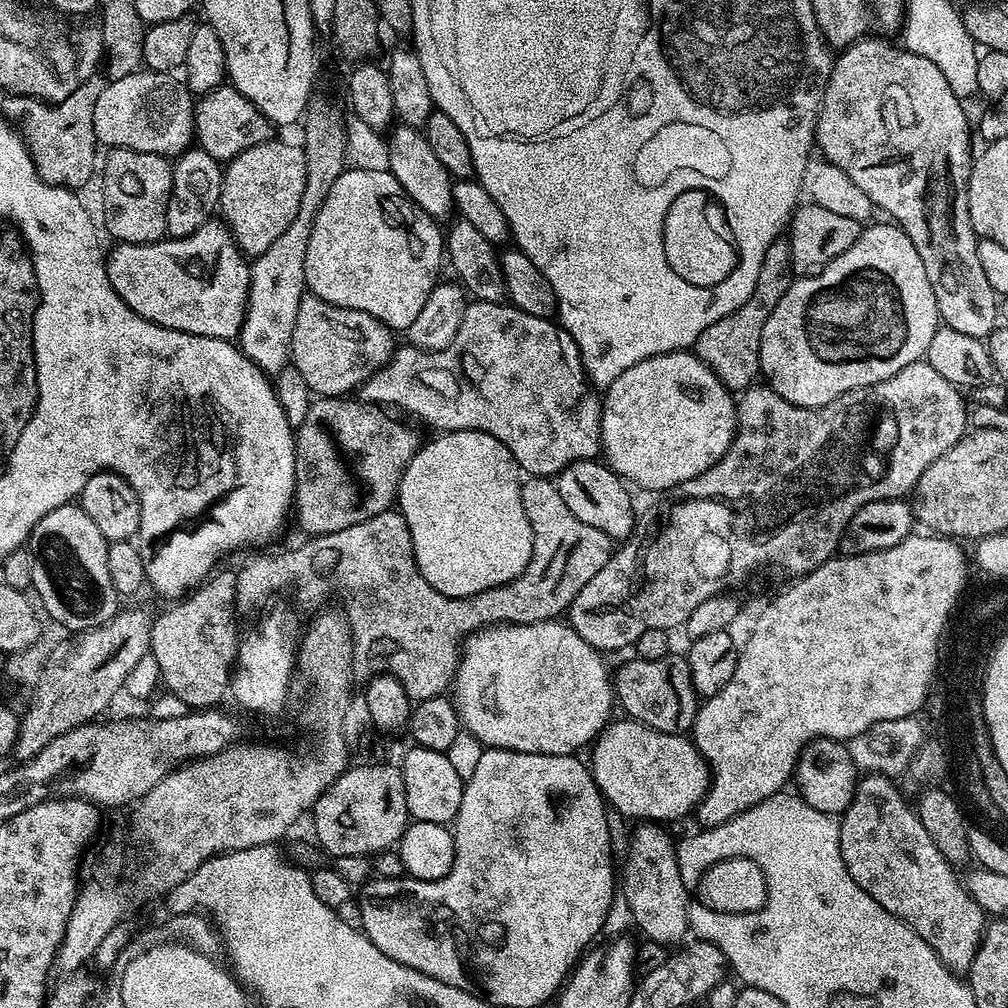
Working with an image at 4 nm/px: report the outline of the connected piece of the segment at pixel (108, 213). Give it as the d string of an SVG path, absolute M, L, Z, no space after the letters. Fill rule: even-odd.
M113 148L107 153L108 161L103 161L102 176L104 172L104 224L108 227L108 232L113 236L113 241L122 244L153 244L156 240L165 239L168 227L166 226L166 210L170 202L170 194L172 193L172 167L169 157L159 156L158 154L146 154L138 150L126 150L125 148Z

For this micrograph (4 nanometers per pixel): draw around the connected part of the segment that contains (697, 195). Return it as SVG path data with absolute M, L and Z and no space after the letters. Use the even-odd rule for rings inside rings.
M683 189L674 198L676 200L662 214L662 234L665 234L665 244L675 255L676 272L696 284L723 282L732 266L732 252L726 246L728 238L720 228L723 211L718 209L712 195L700 190Z

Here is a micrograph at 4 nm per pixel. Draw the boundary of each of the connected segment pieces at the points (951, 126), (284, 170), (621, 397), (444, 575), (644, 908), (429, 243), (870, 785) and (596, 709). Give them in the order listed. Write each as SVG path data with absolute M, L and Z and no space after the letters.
M865 38L857 40L833 59L832 73L824 91L824 102L820 105L820 116L816 120L815 147L818 152L824 155L823 159L827 163L836 164L842 170L846 170L846 174L850 174L850 178L854 178L854 182L858 182L858 186L862 186L862 190L866 190L872 205L879 211L881 208L888 215L885 217L891 218L899 224L902 231L910 238L910 242L914 242L914 250L918 250L918 258L922 258L922 266L926 266L926 274L930 278L930 290L934 290L934 302L938 306L938 314L943 327L953 328L961 334L970 334L974 338L984 340L998 326L998 297L990 286L990 282L986 282L986 274L978 262L978 237L970 222L968 179L972 169L974 151L972 152L972 132L968 129L968 116L964 113L963 106L960 105L963 104L961 97L956 96L954 90L950 90L950 82L946 82L942 70L938 70L938 66L934 66L934 62L922 58L922 54L918 54L914 50L903 52L902 49L895 48L888 40L891 39Z
M279 138L250 146L250 150L227 161L218 212L231 228L245 257L262 255L294 222L306 178L303 147Z
M695 351L646 358L643 367L644 377L633 375L632 384L624 384L629 382L629 374L618 374L616 383L603 393L600 414L602 456L608 467L629 485L637 484L648 492L667 493L687 480L698 478L698 474L710 470L710 466L726 454L736 436L736 400L711 368L698 359Z
M458 430L457 432L443 433L437 437L437 440L432 440L429 444L427 441L418 448L414 458L404 468L398 493L398 510L406 518L406 526L410 526L414 558L422 578L426 578L426 582L430 586L434 586L434 590L454 598L482 594L482 590L497 588L510 583L514 578L518 578L522 574L522 570L526 570L526 566L532 557L530 518L526 518L526 510L522 506L522 490L520 489L522 473L516 464L516 460L510 454L510 450L506 450L506 446L502 446L502 442L498 442L498 438L494 438L490 434L478 430Z
M644 822L637 828L631 833L628 856L622 860L622 893L633 911L634 925L640 928L644 940L653 940L665 946L679 945L679 940L684 935L687 937L690 929L688 891L682 882L676 844L660 829L663 827L655 823Z
M348 168L343 171L341 176L334 182L334 186L330 189L330 194L322 203L321 209L318 210L317 217L314 218L313 230L310 232L308 239L309 245L306 248L305 258L305 282L306 288L311 295L322 298L331 304L337 304L343 308L353 308L354 310L362 310L366 314L370 314L374 318L381 320L387 328L393 330L407 330L410 322L414 322L414 318L418 318L422 306L426 306L426 298L430 298L432 289L438 283L436 275L440 272L440 260L446 256L446 236L442 231L441 225L433 220L430 214L426 214L415 202L406 194L406 190L402 190L402 186L398 182L398 178L394 178L392 172L382 170L358 170Z
M864 774L859 777L856 796L838 820L840 849L842 858L846 862L846 870L850 874L850 878L854 878L854 882L858 882L858 886L862 886L862 890L866 890L866 894L870 894L870 898L874 898L874 902L878 902L878 906L882 906L890 914L894 914L894 918L898 918L903 924L910 926L910 930L914 930L914 934L918 934L918 938L922 938L922 942L926 942L926 946L930 946L930 950L934 950L934 954L938 954L938 958L948 969L957 974L967 973L974 962L974 956L978 954L980 939L984 937L986 913L980 909L978 902L974 902L974 898L970 898L965 881L961 877L960 880L956 877L957 869L946 858L942 858L942 850L938 850L938 846L934 846L934 842L930 842L930 834L926 834L926 829L922 827L922 822L916 816L915 807L904 801L903 796L896 789L896 784L897 781L891 776Z
M559 619L543 620L533 624L494 624L480 631L472 633L464 642L460 653L460 664L456 667L454 681L454 703L460 714L460 723L463 731L476 736L478 742L485 748L505 748L506 750L518 750L526 754L554 754L555 756L570 756L579 753L579 748L587 749L599 736L601 730L613 719L612 704L614 708L614 680L610 675L610 668L604 665L605 657L596 649L591 648L567 623Z

